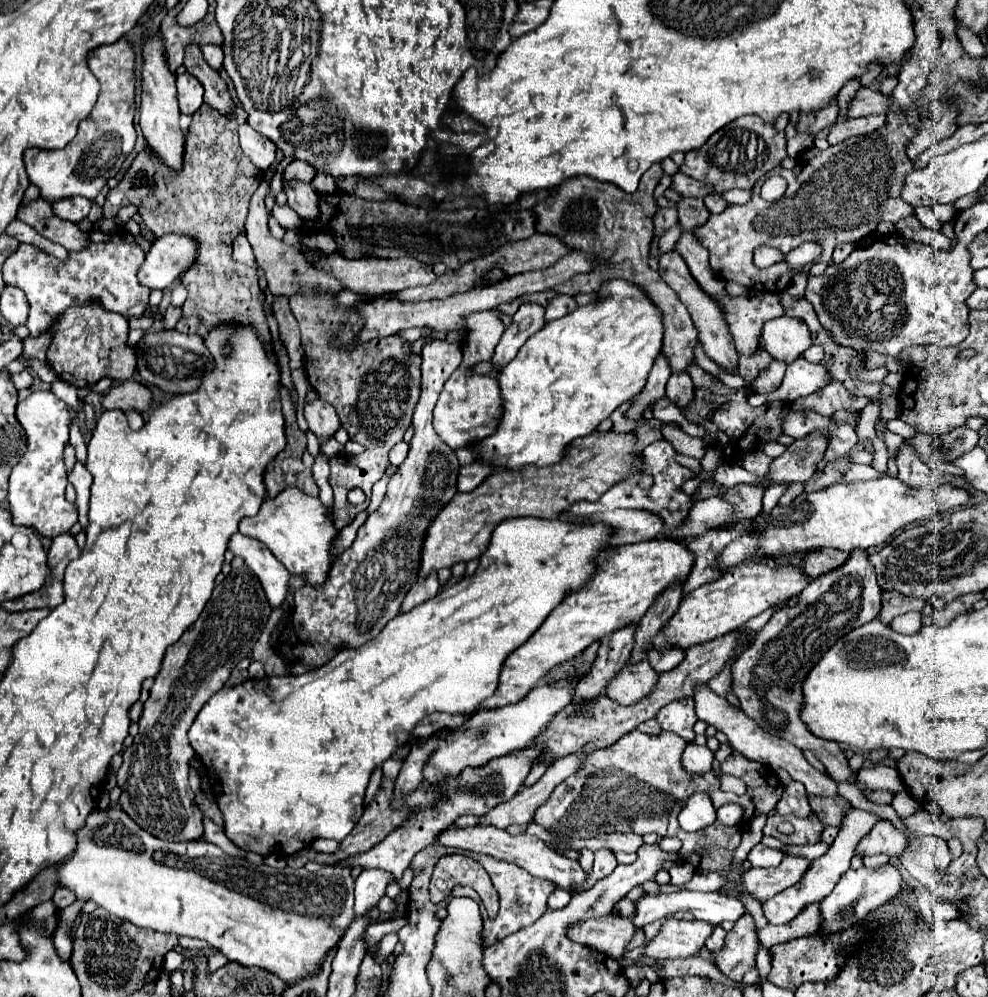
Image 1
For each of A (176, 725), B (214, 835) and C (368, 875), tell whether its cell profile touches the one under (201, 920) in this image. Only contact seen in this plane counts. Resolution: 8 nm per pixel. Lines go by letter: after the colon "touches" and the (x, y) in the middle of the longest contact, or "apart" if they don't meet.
A: touches (150, 832)
B: touches (223, 850)
C: touches (353, 900)

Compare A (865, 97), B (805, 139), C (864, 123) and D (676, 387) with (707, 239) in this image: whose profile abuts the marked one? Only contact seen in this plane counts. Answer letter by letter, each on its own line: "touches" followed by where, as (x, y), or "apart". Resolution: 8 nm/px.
A: touches (889, 102)
B: touches (803, 149)
C: touches (860, 135)
D: apart

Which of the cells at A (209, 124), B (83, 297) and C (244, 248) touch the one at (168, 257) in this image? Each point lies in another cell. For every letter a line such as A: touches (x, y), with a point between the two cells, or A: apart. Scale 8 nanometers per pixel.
A: touches (193, 254)
B: touches (137, 272)
C: apart

